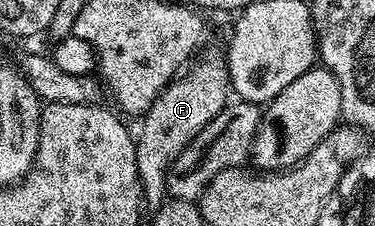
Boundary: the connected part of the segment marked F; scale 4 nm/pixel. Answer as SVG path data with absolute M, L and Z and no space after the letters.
M202 50L188 64L184 73L178 74L172 83L169 83L161 90L159 97L151 105L151 109L146 111L140 120L140 123L142 122L141 132L138 130L135 135L135 165L139 169L141 194L146 204L153 203L152 205L157 205L166 198L165 174L169 172L170 165L177 160L179 153L183 153L183 149L187 144L225 108L226 103L230 102L229 60L222 52L220 55L217 51L209 50Z

